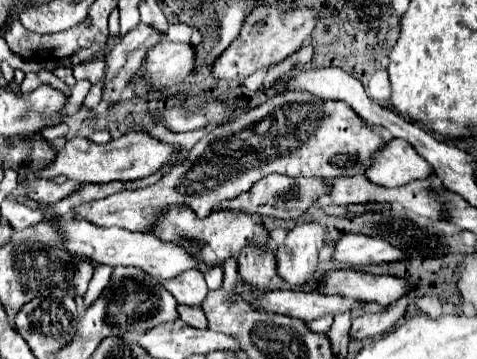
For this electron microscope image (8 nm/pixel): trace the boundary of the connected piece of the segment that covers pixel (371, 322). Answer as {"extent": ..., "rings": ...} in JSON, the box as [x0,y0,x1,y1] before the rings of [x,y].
{"extent":[351,296,407,340],"rings":[[[407,296],[397,300],[395,304],[391,304],[385,312],[375,314],[375,316],[359,316],[353,318],[351,324],[351,338],[355,340],[365,340],[365,338],[375,338],[375,336],[383,336],[387,334],[387,330],[391,330],[395,326],[395,322],[399,318],[403,318],[405,310],[407,310]]]}

